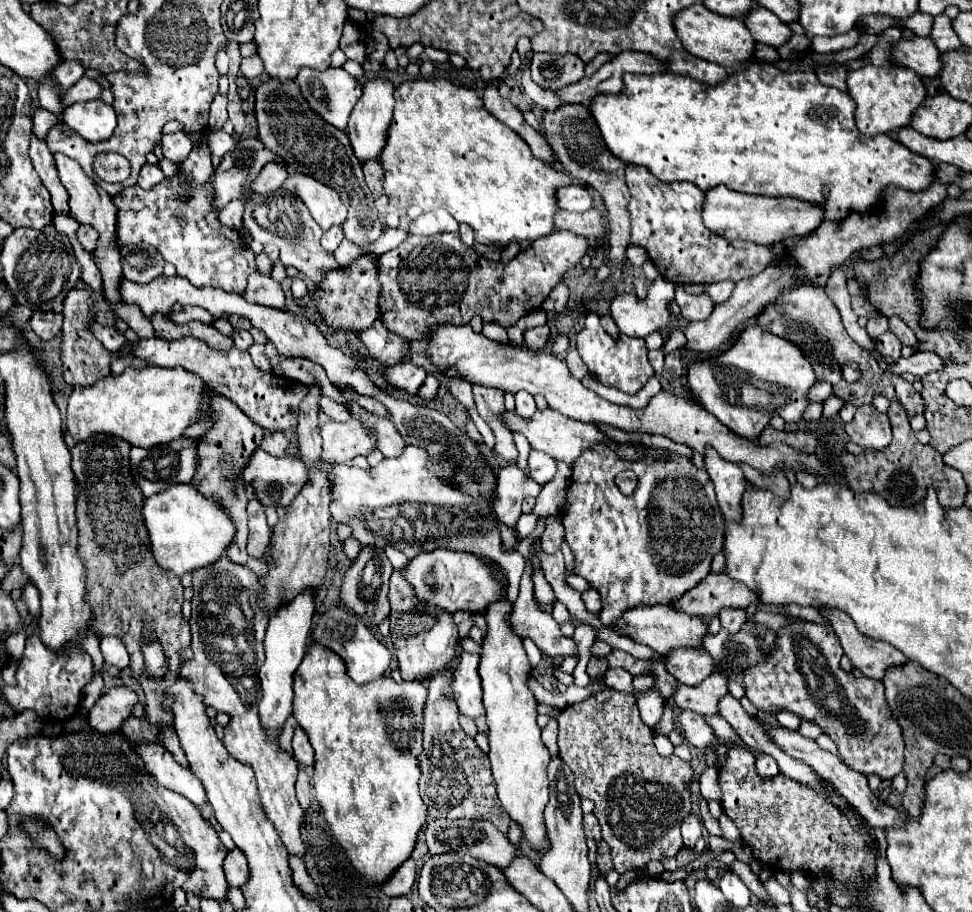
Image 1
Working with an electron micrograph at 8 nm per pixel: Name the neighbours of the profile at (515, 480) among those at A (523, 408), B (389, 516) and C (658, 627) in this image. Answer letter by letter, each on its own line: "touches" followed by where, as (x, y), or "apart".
A: apart
B: touches (493, 514)
C: apart

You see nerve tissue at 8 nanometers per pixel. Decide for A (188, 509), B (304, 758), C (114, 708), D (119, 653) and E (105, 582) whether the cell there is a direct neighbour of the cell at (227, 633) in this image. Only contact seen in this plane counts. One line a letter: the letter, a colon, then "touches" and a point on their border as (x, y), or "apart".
A: touches (208, 564)
B: touches (296, 760)
C: apart
D: apart
E: touches (190, 632)

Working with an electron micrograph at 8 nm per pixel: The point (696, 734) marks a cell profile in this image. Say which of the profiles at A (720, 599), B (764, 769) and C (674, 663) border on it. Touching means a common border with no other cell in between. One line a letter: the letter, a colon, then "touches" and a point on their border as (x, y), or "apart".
A: apart
B: apart
C: apart

